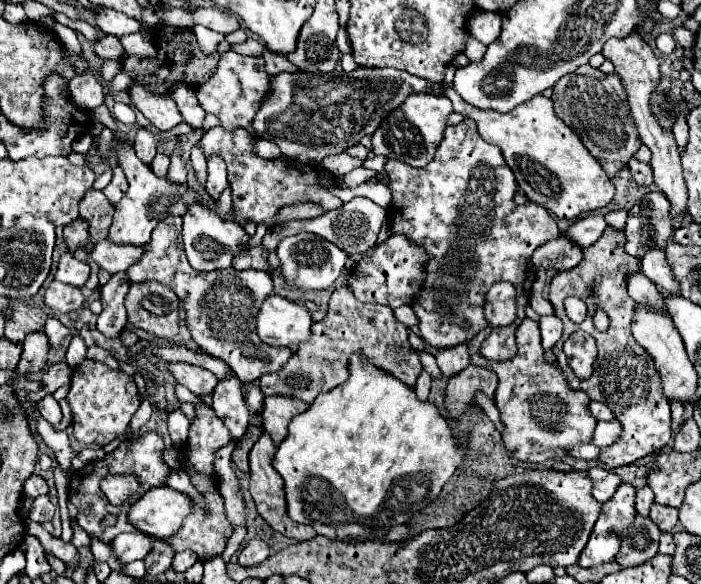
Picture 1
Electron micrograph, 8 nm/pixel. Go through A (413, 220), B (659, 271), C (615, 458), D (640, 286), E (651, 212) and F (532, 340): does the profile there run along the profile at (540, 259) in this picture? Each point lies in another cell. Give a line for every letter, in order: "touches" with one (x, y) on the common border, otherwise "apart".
A: touches (540, 245)
B: apart
C: touches (576, 265)
D: apart
E: apart
F: apart

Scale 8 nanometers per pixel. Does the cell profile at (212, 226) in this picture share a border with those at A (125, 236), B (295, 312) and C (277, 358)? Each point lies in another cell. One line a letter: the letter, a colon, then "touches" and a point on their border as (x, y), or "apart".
A: touches (188, 205)
B: apart
C: touches (187, 258)

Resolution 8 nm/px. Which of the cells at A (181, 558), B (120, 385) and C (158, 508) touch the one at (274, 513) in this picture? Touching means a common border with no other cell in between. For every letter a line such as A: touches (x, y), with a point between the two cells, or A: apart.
A: apart
B: apart
C: apart

